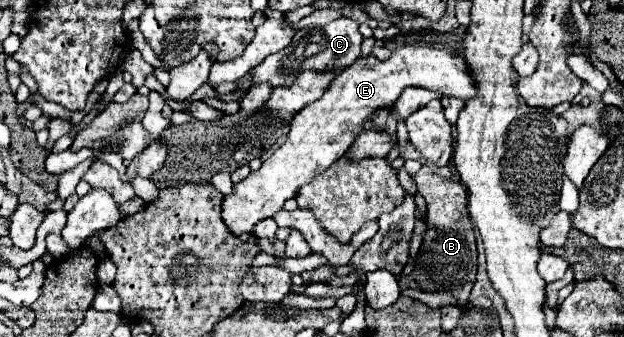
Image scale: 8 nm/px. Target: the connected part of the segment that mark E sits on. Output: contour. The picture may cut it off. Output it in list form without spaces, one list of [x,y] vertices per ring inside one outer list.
[[[402,46],[394,50],[386,62],[374,56],[358,58],[332,80],[332,86],[328,86],[322,98],[304,106],[292,118],[288,140],[262,164],[262,168],[252,172],[244,182],[234,184],[232,194],[224,196],[222,220],[226,228],[232,234],[246,234],[252,232],[260,220],[272,218],[278,210],[282,210],[288,198],[294,198],[304,184],[326,172],[352,146],[354,138],[362,130],[364,120],[372,118],[378,108],[392,106],[408,86],[436,90],[442,96],[462,100],[476,94],[464,58],[450,56],[444,50],[428,46]]]

